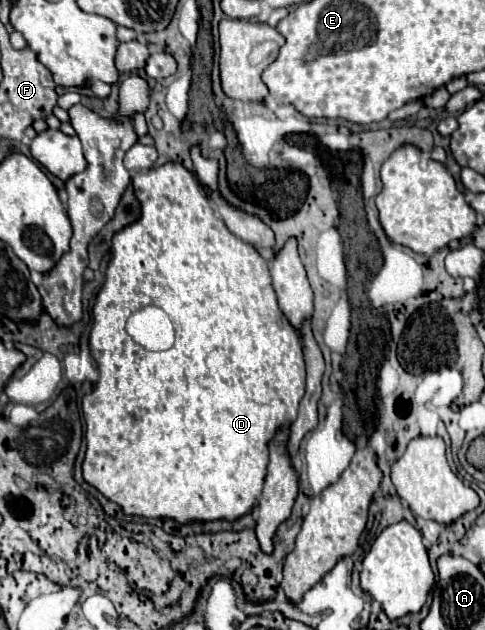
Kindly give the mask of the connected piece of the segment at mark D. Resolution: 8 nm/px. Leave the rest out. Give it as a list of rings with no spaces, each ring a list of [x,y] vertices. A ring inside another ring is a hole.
[[[166,162],[164,166],[140,170],[132,176],[134,196],[140,202],[140,218],[122,228],[112,238],[112,260],[106,268],[106,282],[100,288],[92,316],[92,332],[90,332],[90,354],[94,356],[100,372],[100,380],[96,382],[94,390],[82,398],[82,414],[86,420],[86,458],[82,464],[84,480],[98,488],[108,500],[116,502],[126,514],[146,516],[146,518],[172,518],[176,522],[208,522],[208,520],[236,520],[244,516],[250,508],[256,506],[268,466],[268,442],[276,434],[280,426],[290,426],[296,418],[298,404],[304,394],[306,384],[306,370],[304,370],[304,356],[302,344],[298,338],[296,328],[288,322],[284,312],[278,308],[276,292],[272,288],[272,278],[268,272],[266,260],[258,254],[254,246],[242,242],[234,236],[226,224],[214,214],[210,198],[200,190],[198,178],[184,168],[180,162]],[[144,306],[160,306],[174,322],[176,328],[176,342],[170,350],[164,352],[150,352],[138,346],[124,330],[126,320],[130,314]]]

